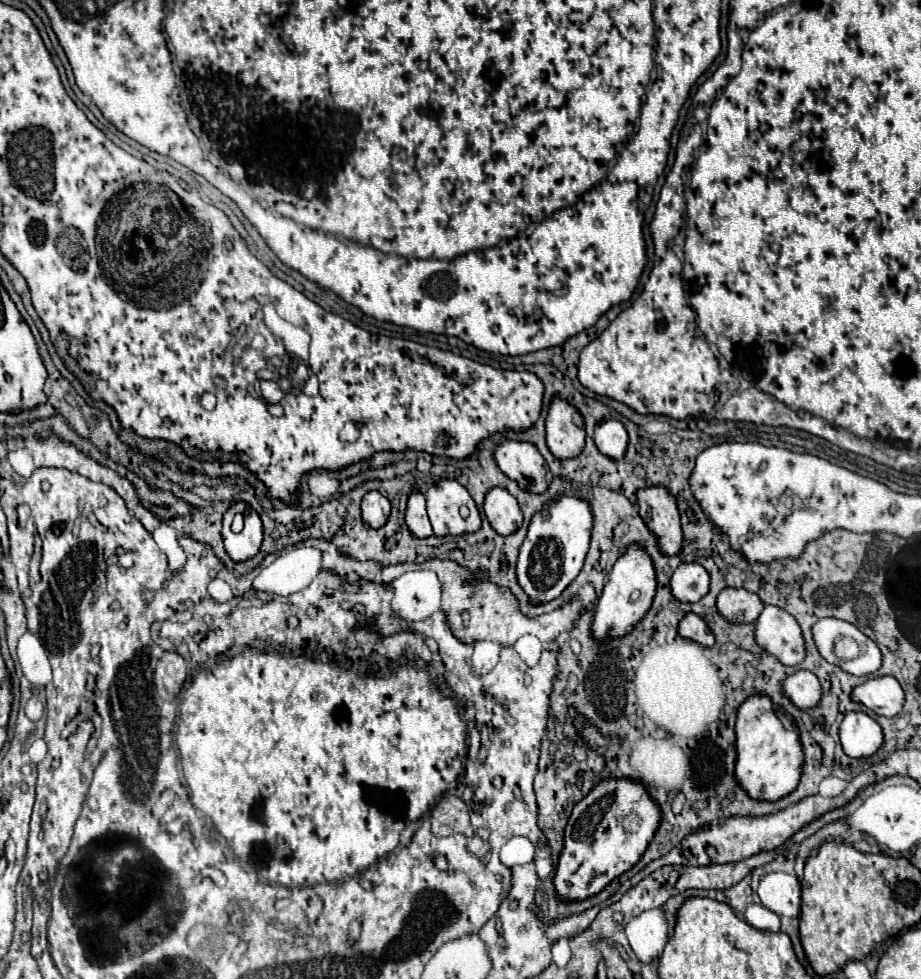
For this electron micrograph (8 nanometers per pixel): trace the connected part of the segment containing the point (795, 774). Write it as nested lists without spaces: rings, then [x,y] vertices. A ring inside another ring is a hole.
[[[766,696],[748,698],[736,720],[736,784],[752,798],[764,802],[776,802],[794,792],[802,772],[802,752],[798,732],[786,728],[776,714],[776,706]]]

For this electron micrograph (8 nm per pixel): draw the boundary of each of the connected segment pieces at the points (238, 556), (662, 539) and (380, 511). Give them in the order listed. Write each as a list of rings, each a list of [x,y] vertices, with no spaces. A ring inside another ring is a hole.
[[[234,502],[230,506],[230,510],[224,514],[222,524],[224,524],[224,528],[222,528],[224,548],[226,548],[228,556],[234,562],[246,562],[246,560],[254,558],[260,552],[262,522],[260,522],[258,514],[252,508],[248,508],[248,504]],[[236,514],[244,514],[244,528],[238,534],[234,534],[230,530],[230,524],[232,524],[232,520],[234,520]]]
[[[644,488],[638,492],[640,516],[658,540],[664,556],[676,556],[682,548],[682,528],[676,502],[666,488]]]
[[[368,492],[362,498],[362,520],[364,520],[364,524],[378,530],[386,524],[388,516],[390,516],[390,502],[386,496],[382,496],[380,492]]]

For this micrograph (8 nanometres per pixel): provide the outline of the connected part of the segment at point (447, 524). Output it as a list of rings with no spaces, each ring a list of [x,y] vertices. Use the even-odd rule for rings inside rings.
[[[440,480],[438,484],[432,484],[428,488],[428,492],[426,492],[426,508],[428,508],[428,516],[430,516],[430,522],[432,522],[432,528],[434,528],[434,536],[438,536],[438,538],[472,534],[472,532],[478,532],[480,526],[482,526],[482,520],[480,520],[480,514],[478,514],[478,508],[476,508],[472,496],[456,480]],[[462,506],[466,506],[470,510],[468,518],[460,516],[460,508]]]

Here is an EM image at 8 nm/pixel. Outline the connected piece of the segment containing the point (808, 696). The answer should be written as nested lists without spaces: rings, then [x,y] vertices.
[[[800,670],[792,676],[788,676],[782,682],[782,692],[800,710],[814,708],[820,702],[820,696],[822,696],[822,688],[820,688],[818,678],[808,670]]]

